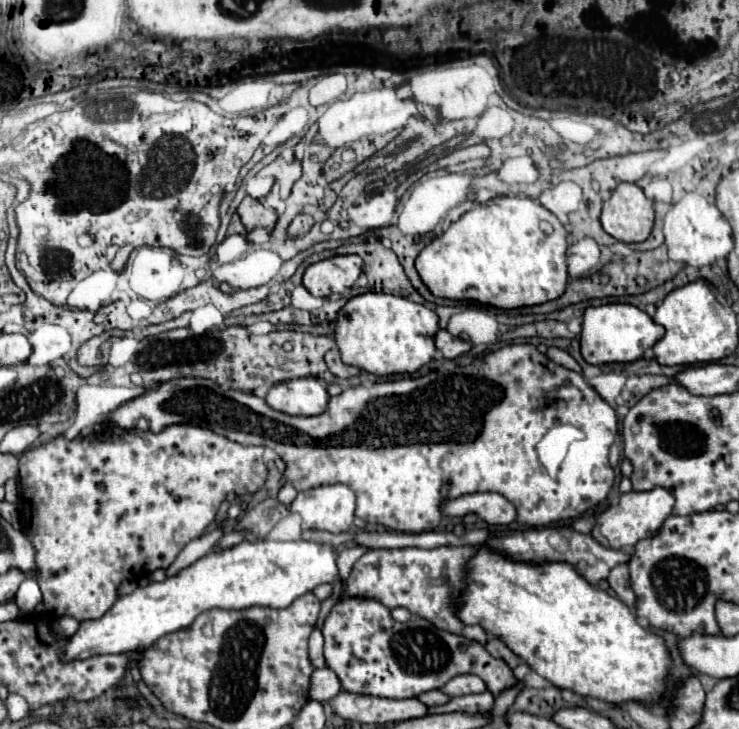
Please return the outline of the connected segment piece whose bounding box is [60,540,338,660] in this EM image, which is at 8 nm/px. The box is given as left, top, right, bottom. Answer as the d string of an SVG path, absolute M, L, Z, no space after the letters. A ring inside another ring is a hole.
M244 540L230 550L224 552L210 552L186 570L182 570L174 578L166 578L164 582L148 584L136 588L132 594L120 596L116 604L98 620L84 620L76 634L72 634L66 642L66 648L60 660L86 660L100 654L126 654L126 652L144 652L162 636L188 628L194 618L210 608L224 608L224 610L242 610L250 606L268 606L268 608L288 608L292 600L298 596L312 592L318 584L334 582L338 576L336 566L338 552L330 544L298 540L298 542L274 542L274 540Z

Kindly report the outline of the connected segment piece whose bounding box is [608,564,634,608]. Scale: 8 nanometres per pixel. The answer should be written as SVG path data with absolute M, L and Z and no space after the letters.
M618 564L616 568L612 568L608 576L608 584L624 604L634 608L634 592L630 590L630 584L628 584L628 566L626 564Z

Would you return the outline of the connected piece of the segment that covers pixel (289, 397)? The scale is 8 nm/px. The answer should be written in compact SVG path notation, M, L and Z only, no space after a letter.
M294 378L274 384L266 394L266 404L290 416L316 416L326 410L326 384L318 378Z

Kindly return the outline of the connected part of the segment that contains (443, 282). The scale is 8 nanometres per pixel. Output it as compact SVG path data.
M496 196L484 204L476 204L472 210L468 210L464 216L460 216L460 220L452 222L450 228L434 238L416 258L416 270L420 272L420 278L424 280L424 284L428 286L428 290L434 296L440 298L452 298L452 300L468 300L468 302L478 302L478 304L486 304L486 306L494 306L494 308L502 308L502 310L512 310L512 308L520 308L520 306L536 306L536 304L544 304L548 300L556 300L564 294L566 282L568 282L568 272L566 272L566 230L560 224L560 220L548 212L544 206L540 206L538 202L534 202L532 198L520 198L520 196Z

